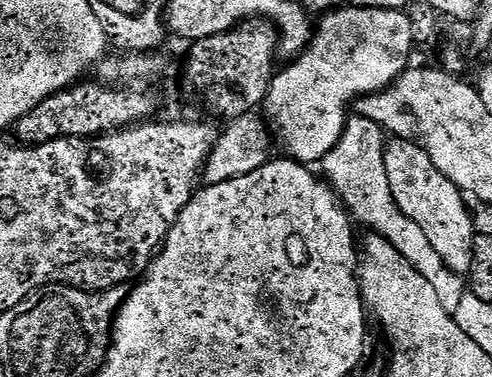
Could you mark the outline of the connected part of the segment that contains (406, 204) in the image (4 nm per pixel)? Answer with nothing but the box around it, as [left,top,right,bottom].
[385,147,473,277]

